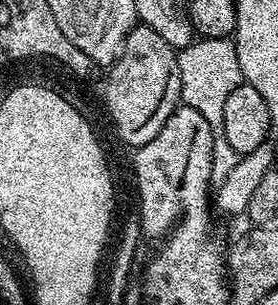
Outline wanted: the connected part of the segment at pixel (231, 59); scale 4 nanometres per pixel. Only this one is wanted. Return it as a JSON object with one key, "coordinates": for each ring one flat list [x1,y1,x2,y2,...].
{"coordinates":[[198,38,178,52,177,62,182,104,194,107,214,131,219,131,228,96,244,82,236,42,230,38]]}

